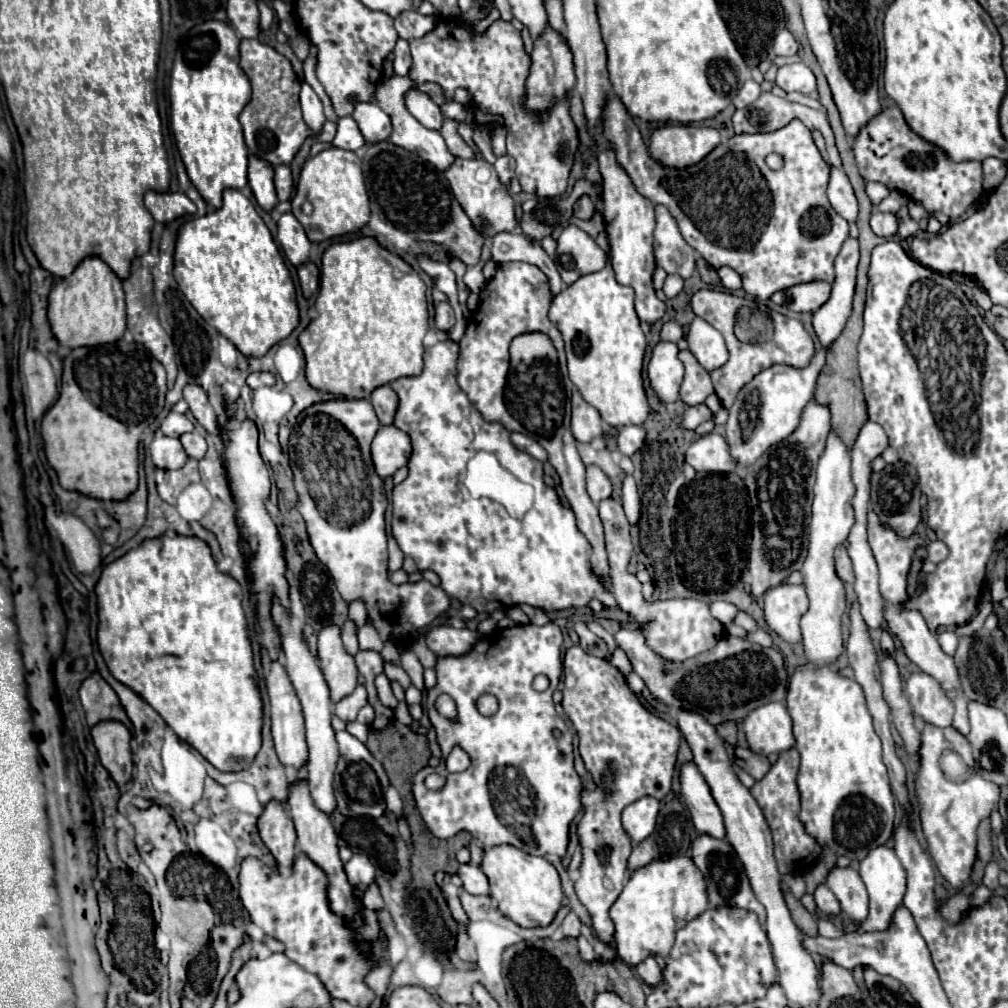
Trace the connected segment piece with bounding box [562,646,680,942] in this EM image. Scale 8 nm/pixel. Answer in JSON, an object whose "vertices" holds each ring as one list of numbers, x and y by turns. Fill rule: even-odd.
{"vertices":[[572,646,564,654,564,698,562,698,562,708,572,720,576,732,578,732,578,752,584,760,586,770,590,772,596,790,582,790,582,818,578,822,578,842,582,850,582,864,580,864,580,878,576,880,576,894,580,902,586,906,586,910,592,916,592,926,602,942,612,942,614,934,614,924,608,916,608,910,612,902,618,898,624,886,624,878,628,878,628,858,632,852,632,840,622,828,620,814,622,810,632,804,634,800,642,796,654,796,658,800,666,797,672,788,672,776,674,776,674,766,676,766,676,752,680,744,680,730,666,720,658,718,654,712,646,710,642,702,636,698,636,694,628,688,626,678,608,662,596,656,586,654,580,650,580,646],[604,784,612,790,604,790]]}

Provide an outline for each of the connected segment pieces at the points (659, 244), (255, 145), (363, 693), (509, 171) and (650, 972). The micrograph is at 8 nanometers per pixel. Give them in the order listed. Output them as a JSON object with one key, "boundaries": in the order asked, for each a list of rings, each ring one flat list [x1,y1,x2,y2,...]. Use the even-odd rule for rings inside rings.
{"boundaries":[[[656,206,656,230,654,230,654,256,656,264,662,266,668,274,678,274,682,278,688,278,694,272,694,250,686,244,682,238,676,220,670,216,670,212,664,206],[676,252,684,252,686,258,682,262,676,262]],[[242,40,240,66,252,84,252,98,240,114,248,154,258,156,272,166,290,164,302,142,312,136,312,130,302,120,298,102,300,80,294,74,292,64,288,62,288,58,278,54,272,46,262,44,260,40]],[[358,685,354,692,342,698,336,706,334,706,334,714,344,720,344,722,351,722,356,720,358,710,368,703,368,695,365,686]],[[502,154,502,156,494,162,494,168,496,168,496,172,498,172,500,182,508,186,510,178,514,176,514,168,516,168,516,164,514,164,514,156,510,156,510,154]],[[648,956,644,962,640,962,640,964,636,966,636,972,638,972,638,976,640,976,646,984,650,984,650,986,658,984,660,978,662,978,662,970,660,970,660,966,656,964,656,960,654,960,652,956]]]}

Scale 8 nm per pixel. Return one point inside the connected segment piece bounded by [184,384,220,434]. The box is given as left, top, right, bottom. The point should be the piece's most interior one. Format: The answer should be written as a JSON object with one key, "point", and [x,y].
{"point":[196,397]}

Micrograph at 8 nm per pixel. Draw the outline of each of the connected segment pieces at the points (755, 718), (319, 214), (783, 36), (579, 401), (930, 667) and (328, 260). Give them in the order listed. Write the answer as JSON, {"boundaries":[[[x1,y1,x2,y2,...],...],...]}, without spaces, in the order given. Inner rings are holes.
{"boundaries":[[[782,702,762,704,762,708,756,708,746,716,742,726,752,752,768,756,794,746,792,720]],[[332,146,332,148,322,150,314,158,308,158,306,164,302,166,296,194,292,198,292,214,304,226,304,230,312,242,322,242,326,238,344,236,348,232,360,230,368,222,368,218,370,218,368,192,364,186,364,176,362,176,360,164,362,162,354,152],[304,200,312,202,312,206,314,206,314,212,310,216,302,214,302,210,300,210]],[[784,28,784,30,780,30,780,32,776,34,774,44,772,44,772,50,774,50,774,54,778,54,778,56,796,56,798,44,796,44,794,36]],[[578,392,571,396,571,431,578,442,592,442,602,436,602,420,594,406,590,406]],[[868,512,868,544,872,548,872,554,876,558,878,564,878,572,880,572,880,594,884,600,884,620,886,620,886,628,892,636,896,636,902,642,902,648,906,652,906,656,926,674,934,676,942,688,954,698,954,706,956,706,956,714,954,714,954,722,952,726,962,732,964,736,968,734,970,726,968,726,968,710,966,710,966,700,960,692,960,680,958,680,958,670,954,660,942,652,940,644,936,642,936,636,928,630,922,614,918,610,906,610,906,602,908,602,908,594,906,594,906,586,908,586,908,570,912,564,912,556,914,552,924,546,924,538,914,532,912,536,908,536,906,540,902,540,902,536,898,536,898,532,894,532,892,528,886,528,886,524,882,524,882,520,878,520,878,516,874,516,874,512]],[[362,236,350,242,334,242,326,248,322,256,320,292,314,306,318,316,298,336,306,356,306,378,310,386,346,398,368,398,380,384,422,372,422,338,428,332,426,284,408,262,380,246,376,238]]]}

